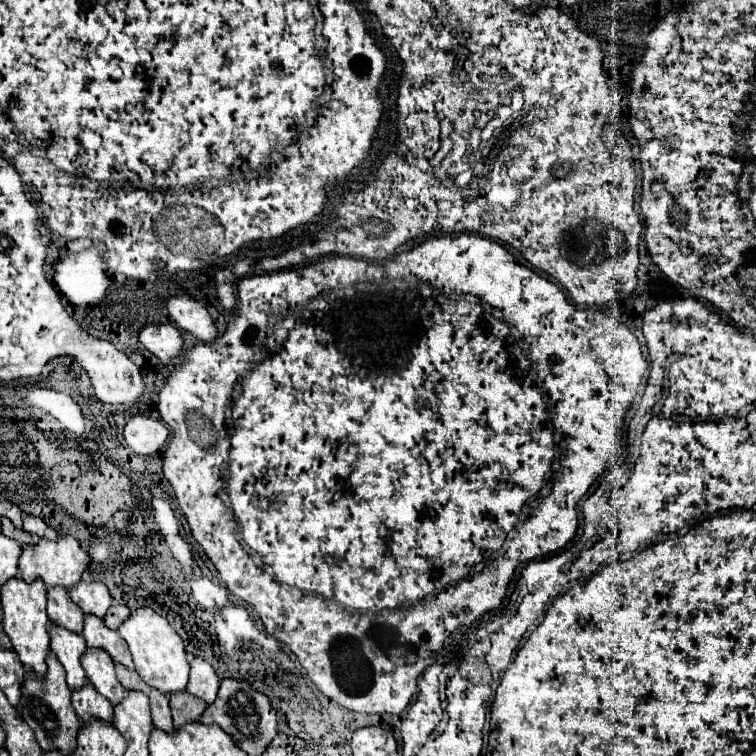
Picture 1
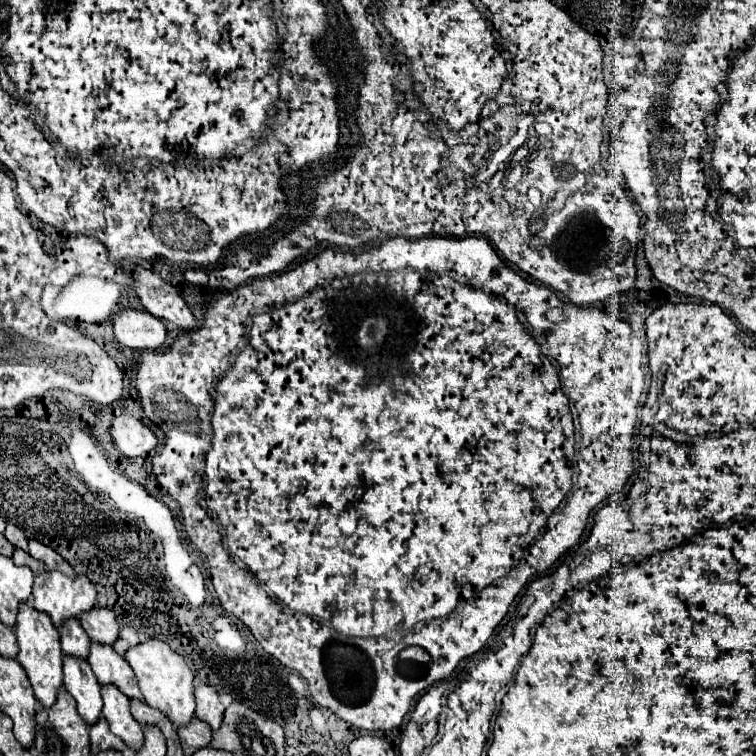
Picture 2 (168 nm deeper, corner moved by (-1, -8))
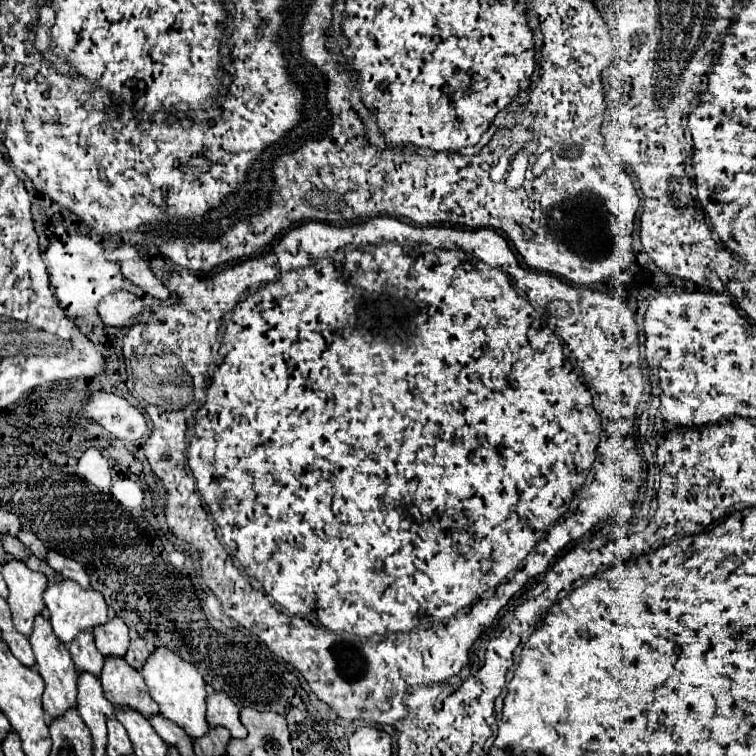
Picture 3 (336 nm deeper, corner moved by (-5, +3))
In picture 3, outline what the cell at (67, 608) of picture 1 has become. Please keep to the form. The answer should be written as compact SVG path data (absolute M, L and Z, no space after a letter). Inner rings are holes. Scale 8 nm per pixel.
M83 632L81 636L77 636L77 640L73 640L73 644L69 644L69 652L71 652L71 658L73 658L79 674L89 672L97 678L101 676L105 658L101 656L101 652L97 652L91 632Z

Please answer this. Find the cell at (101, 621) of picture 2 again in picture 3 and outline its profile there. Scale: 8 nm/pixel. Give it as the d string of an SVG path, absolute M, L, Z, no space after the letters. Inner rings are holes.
M119 616L111 618L105 626L95 628L93 636L95 636L97 650L105 658L125 658L129 648L129 628Z

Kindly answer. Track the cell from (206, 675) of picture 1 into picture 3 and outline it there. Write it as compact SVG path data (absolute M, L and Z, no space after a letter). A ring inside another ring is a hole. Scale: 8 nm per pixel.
M213 692L207 698L207 722L211 726L229 728L235 738L245 738L247 730L239 720L239 708L223 692Z

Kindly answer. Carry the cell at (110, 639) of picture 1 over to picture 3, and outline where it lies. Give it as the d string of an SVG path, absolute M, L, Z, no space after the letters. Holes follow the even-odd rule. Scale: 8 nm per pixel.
M107 660L101 672L101 684L105 698L115 710L131 708L145 718L159 714L159 708L151 700L141 672L131 668L125 660Z

